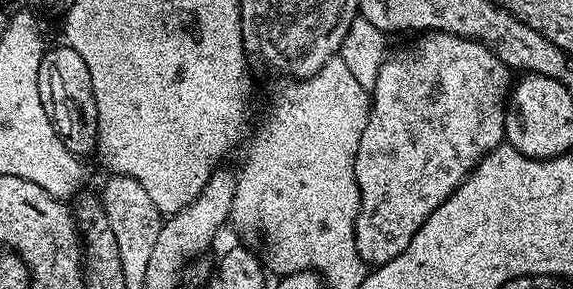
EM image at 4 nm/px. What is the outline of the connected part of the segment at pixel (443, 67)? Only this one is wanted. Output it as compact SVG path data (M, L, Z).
M430 31L417 39L420 40L416 47L398 52L393 59L385 58L381 65L377 83L370 90L366 129L362 129L354 161L360 194L354 237L362 261L373 268L394 261L410 245L426 217L456 192L485 155L505 142L504 112L510 94L510 68L504 59L479 39L463 39L445 31Z

